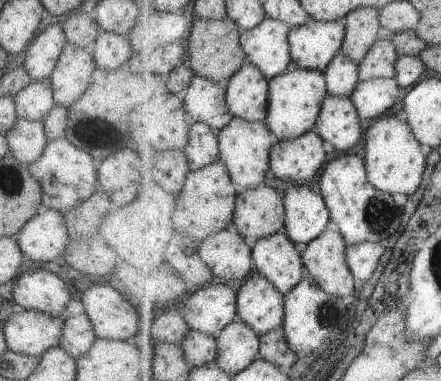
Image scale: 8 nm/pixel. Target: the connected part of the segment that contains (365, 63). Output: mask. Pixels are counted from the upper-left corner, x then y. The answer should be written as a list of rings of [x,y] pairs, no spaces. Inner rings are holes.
[[[386,35],[378,40],[359,63],[360,82],[380,78],[394,78],[396,62],[400,58],[397,47]]]

